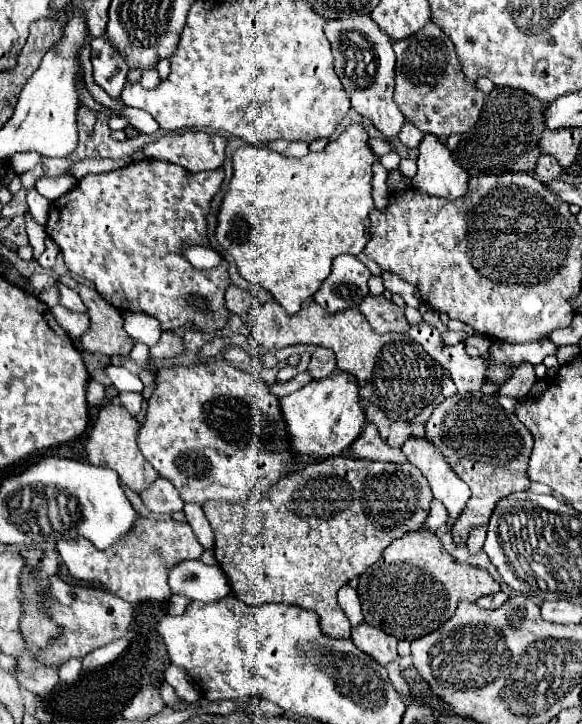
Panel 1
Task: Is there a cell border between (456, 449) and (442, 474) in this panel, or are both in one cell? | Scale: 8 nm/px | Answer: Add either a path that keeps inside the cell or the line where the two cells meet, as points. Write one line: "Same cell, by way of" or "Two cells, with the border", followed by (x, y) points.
Two cells, with the border (424, 438), (433, 443), (434, 447), (437, 447), (442, 452), (446, 463), (450, 464), (454, 473), (470, 486), (471, 497), (466, 506)

